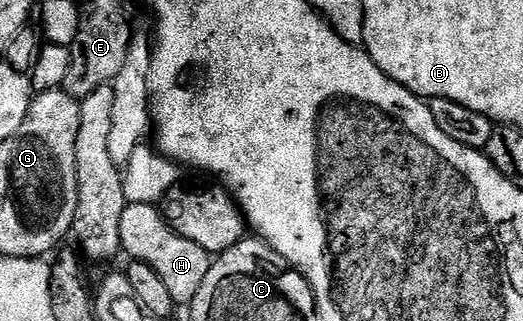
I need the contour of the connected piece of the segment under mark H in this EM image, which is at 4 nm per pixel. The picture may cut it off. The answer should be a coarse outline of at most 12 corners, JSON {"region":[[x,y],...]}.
{"region":[[128,203],[120,249],[190,304],[214,261],[156,206]]}

